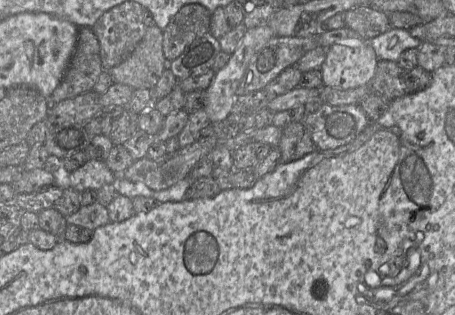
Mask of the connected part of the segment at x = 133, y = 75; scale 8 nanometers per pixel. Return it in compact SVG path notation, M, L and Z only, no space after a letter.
M154 23L146 27L144 37L133 52L107 71L114 83L126 84L134 89L154 89L170 62L163 53L163 30Z

